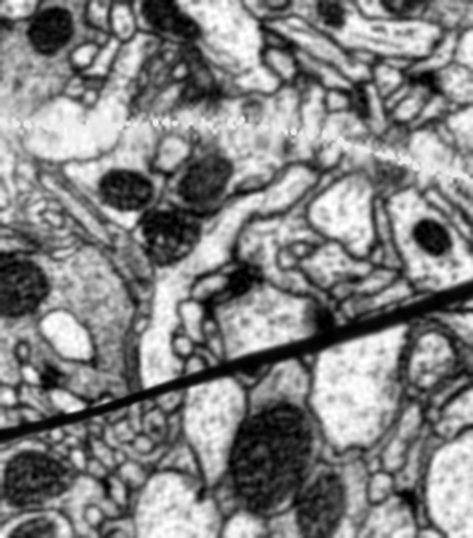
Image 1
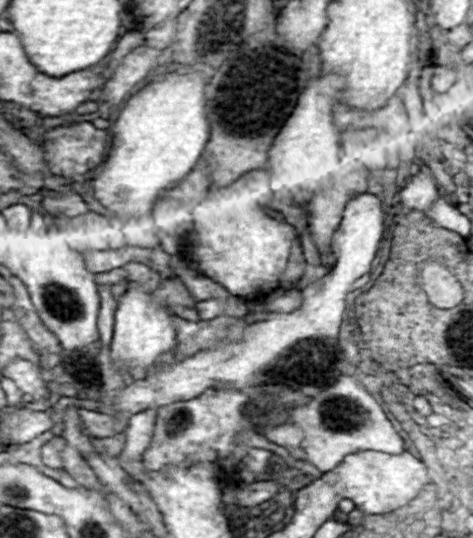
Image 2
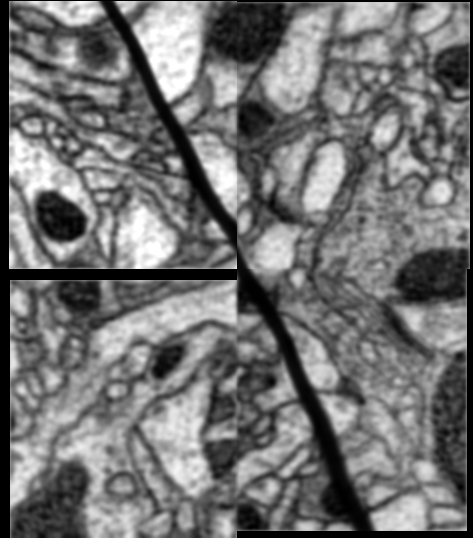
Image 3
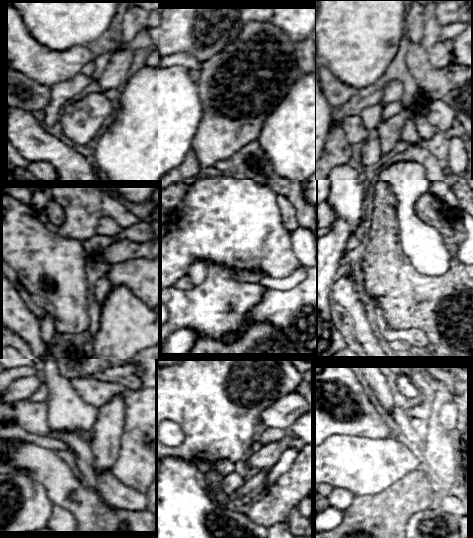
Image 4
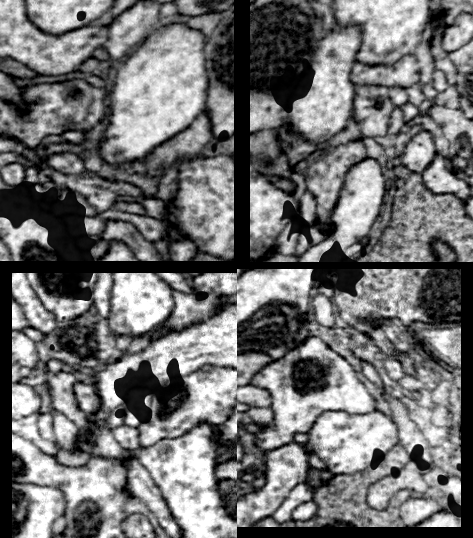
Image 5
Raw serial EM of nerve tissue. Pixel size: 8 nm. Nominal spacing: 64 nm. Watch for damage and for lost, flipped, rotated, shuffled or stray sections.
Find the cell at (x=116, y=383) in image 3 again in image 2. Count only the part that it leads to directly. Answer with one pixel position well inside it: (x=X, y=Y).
(x=190, y=498)

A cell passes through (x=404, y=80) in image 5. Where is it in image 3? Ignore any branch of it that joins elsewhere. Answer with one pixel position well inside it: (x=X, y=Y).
(x=371, y=48)

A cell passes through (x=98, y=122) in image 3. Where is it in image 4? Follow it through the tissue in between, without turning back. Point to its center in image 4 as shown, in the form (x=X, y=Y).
(x=44, y=170)

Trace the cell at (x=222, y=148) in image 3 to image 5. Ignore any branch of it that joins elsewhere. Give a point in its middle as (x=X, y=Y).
(x=225, y=214)

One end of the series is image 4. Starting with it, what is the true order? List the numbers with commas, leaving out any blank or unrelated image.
4, 1, 2, 5, 3

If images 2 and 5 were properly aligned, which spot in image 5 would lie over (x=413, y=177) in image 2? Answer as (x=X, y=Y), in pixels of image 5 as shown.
(x=412, y=142)

